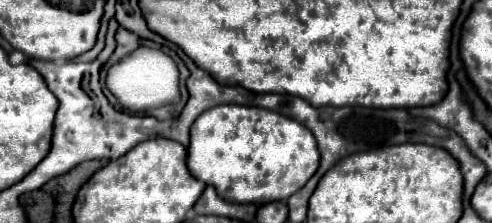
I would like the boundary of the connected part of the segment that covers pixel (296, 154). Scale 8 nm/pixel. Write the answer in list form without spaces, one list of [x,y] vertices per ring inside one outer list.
[[[218,105],[204,111],[190,129],[190,145],[186,157],[188,171],[198,181],[212,185],[222,199],[254,205],[284,201],[296,191],[300,191],[304,183],[316,173],[318,161],[320,151],[316,139],[304,125],[270,109],[244,107],[244,105]]]

